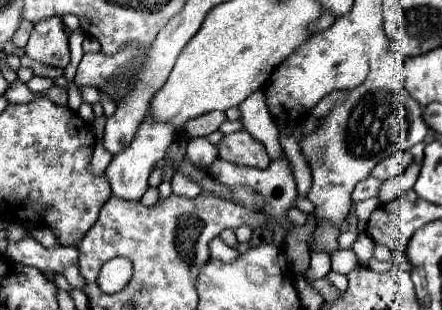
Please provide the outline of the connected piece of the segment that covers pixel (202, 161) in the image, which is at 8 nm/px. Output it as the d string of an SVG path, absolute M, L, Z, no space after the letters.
M205 136L191 138L187 146L187 156L193 160L193 164L201 168L209 168L211 162L217 158L217 146L211 144Z

